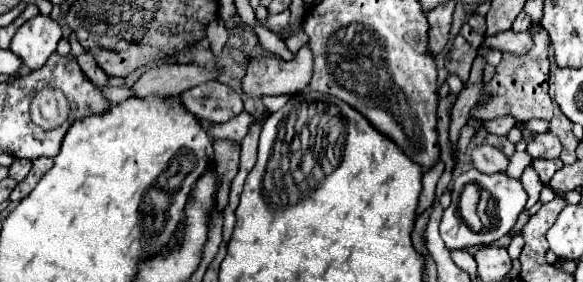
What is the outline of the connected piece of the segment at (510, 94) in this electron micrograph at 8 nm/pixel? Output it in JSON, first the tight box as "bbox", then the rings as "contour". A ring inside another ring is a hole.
{"bbox":[470,34,554,122],"contour":[[[538,34],[534,38],[532,50],[526,56],[514,56],[510,52],[504,52],[502,62],[496,68],[496,76],[484,84],[484,90],[490,92],[492,100],[482,108],[482,112],[496,112],[496,114],[486,114],[486,118],[482,118],[480,108],[474,106],[470,110],[470,116],[484,120],[484,122],[504,116],[504,114],[512,114],[518,122],[526,122],[532,118],[550,120],[554,106],[552,106],[552,100],[548,94],[548,70],[550,70],[548,46],[550,46],[550,38],[546,34]]]}

